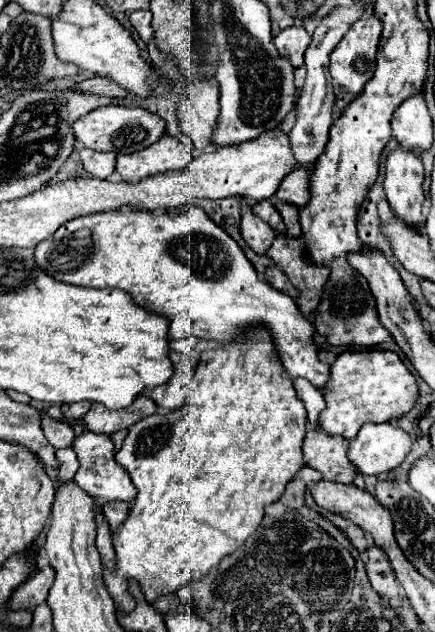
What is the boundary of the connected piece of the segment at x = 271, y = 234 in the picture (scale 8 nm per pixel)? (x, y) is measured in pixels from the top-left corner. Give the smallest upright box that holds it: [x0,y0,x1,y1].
[240,199,276,255]

